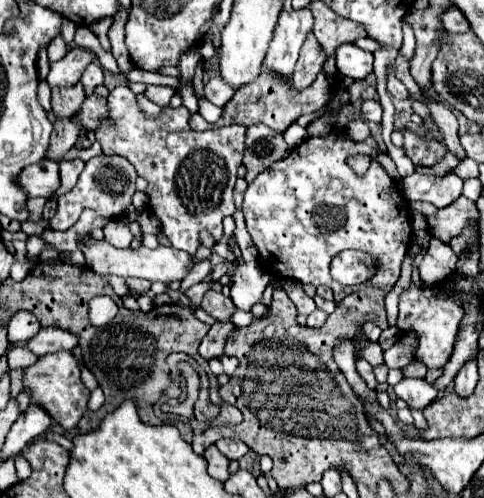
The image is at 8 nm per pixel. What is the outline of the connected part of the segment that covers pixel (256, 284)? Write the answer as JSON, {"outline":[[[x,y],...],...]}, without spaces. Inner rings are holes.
{"outline":[[[242,261],[232,273],[230,297],[242,311],[252,311],[256,303],[262,303],[266,285],[270,283],[270,273],[258,261]]]}

